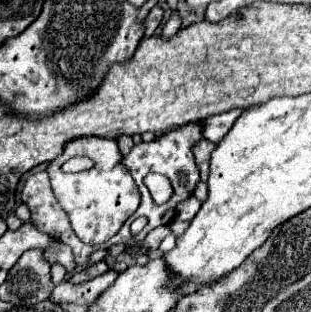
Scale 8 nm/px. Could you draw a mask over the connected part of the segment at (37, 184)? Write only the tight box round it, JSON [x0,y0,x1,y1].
[22,171,136,269]

